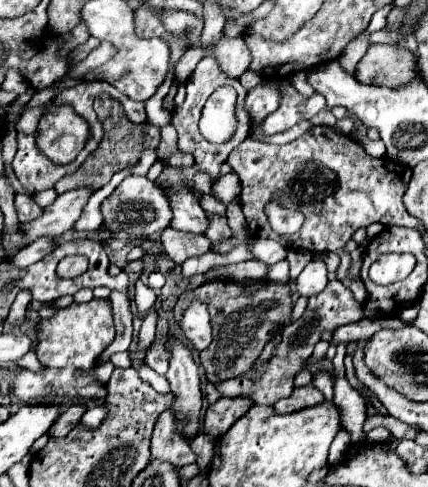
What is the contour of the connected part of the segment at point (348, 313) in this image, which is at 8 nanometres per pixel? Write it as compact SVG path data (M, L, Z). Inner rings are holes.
M331 280L323 292L309 298L305 314L299 320L295 320L293 324L283 328L283 334L281 334L283 340L275 346L269 362L265 362L263 366L253 366L239 378L217 382L215 388L221 392L221 396L229 396L229 398L245 396L245 398L251 398L255 404L271 406L273 402L277 402L293 392L293 380L305 366L305 360L313 354L313 348L321 340L323 330L339 328L343 324L351 324L361 318L363 318L363 306L355 300L353 292L347 290L347 286L343 286L339 280Z

